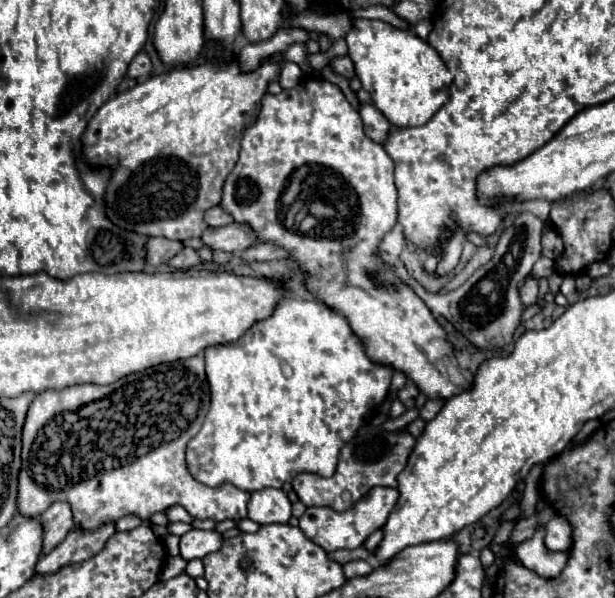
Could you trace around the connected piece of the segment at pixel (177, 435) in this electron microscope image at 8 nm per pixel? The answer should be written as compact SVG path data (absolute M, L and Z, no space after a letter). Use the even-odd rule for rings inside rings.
M195 355L191 359L185 359L185 361L173 361L173 363L163 363L163 365L155 365L151 369L145 369L141 373L133 373L133 375L127 375L111 385L73 385L73 387L65 387L61 391L45 391L45 393L39 393L33 403L29 405L29 411L27 411L27 417L25 417L25 425L23 425L23 445L21 445L21 473L19 473L19 487L17 487L17 511L25 517L31 517L31 519L37 519L45 509L49 509L49 505L53 501L67 501L73 509L73 521L75 521L75 529L81 529L81 531L97 531L101 525L107 525L107 523L115 523L117 519L125 517L125 515L137 515L139 519L147 521L153 513L157 511L167 511L169 507L173 505L181 505L187 509L187 513L195 519L213 519L215 523L219 521L225 521L225 519L233 519L233 521L239 521L243 517L247 517L247 503L249 503L249 497L251 493L249 491L243 491L243 489L237 489L235 485L221 485L221 487L207 487L199 481L193 479L193 475L189 473L187 469L187 463L185 463L185 449L187 449L187 443L199 433L201 425L203 425L203 419L209 411L209 383L207 383L207 377L205 377L205 361L203 361L203 355ZM91 405L91 425L85 427L85 429L79 429L79 431L71 431L71 425L65 423L63 419L63 413L67 411L79 411L83 407L89 407Z

